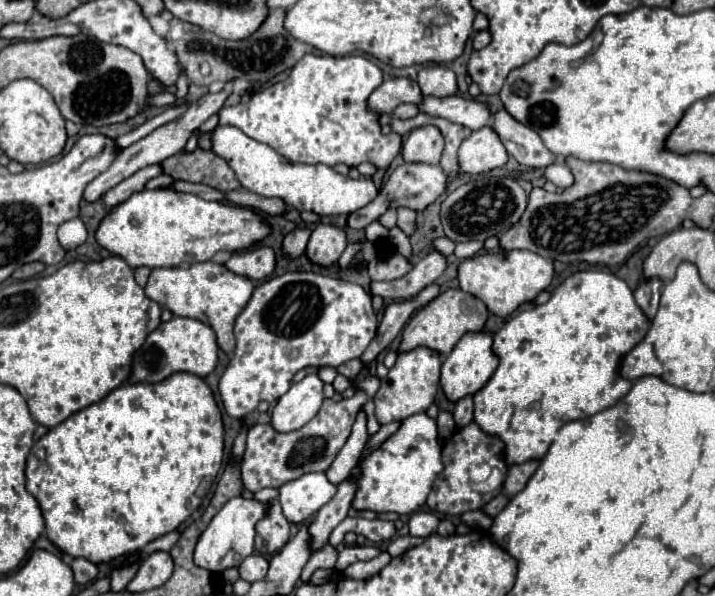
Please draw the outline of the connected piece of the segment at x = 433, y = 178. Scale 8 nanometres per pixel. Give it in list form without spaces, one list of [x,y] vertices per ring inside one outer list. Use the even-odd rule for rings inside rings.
[[[403,163],[399,165],[389,181],[385,183],[385,187],[379,191],[379,195],[375,197],[375,201],[371,201],[369,205],[365,205],[363,209],[355,211],[349,215],[347,219],[347,225],[353,227],[353,229],[365,229],[371,221],[379,219],[389,207],[409,207],[413,211],[421,211],[425,209],[427,205],[431,205],[445,189],[447,189],[449,181],[445,177],[445,173],[441,171],[439,165],[423,165],[423,163]]]

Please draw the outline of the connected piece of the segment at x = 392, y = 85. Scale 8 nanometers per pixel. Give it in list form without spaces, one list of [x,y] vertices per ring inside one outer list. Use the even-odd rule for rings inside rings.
[[[391,77],[385,79],[369,97],[369,107],[379,113],[391,113],[399,103],[415,103],[423,101],[421,89],[417,81],[407,77]]]

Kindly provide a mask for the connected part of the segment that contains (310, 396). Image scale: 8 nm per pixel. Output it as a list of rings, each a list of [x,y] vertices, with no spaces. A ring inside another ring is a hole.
[[[317,373],[303,377],[299,383],[293,383],[289,391],[277,401],[271,413],[271,425],[281,431],[301,429],[311,421],[323,403],[323,381]]]

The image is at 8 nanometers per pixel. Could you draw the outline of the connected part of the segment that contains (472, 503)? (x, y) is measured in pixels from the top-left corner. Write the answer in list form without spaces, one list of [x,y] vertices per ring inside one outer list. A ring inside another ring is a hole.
[[[471,423],[463,429],[457,429],[455,435],[445,443],[445,447],[443,447],[443,465],[445,465],[445,469],[437,475],[437,479],[433,483],[433,489],[427,497],[427,507],[431,511],[443,513],[443,515],[463,515],[467,511],[481,509],[487,501],[493,499],[493,495],[489,495],[489,493],[487,495],[475,493],[471,489],[469,481],[487,479],[493,467],[507,473],[505,445],[499,437],[483,433],[477,423]]]

